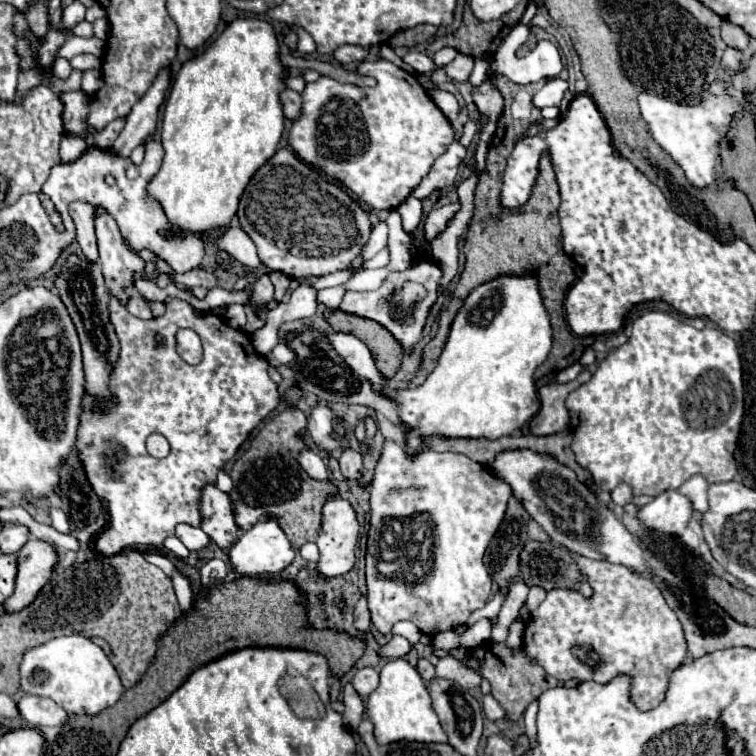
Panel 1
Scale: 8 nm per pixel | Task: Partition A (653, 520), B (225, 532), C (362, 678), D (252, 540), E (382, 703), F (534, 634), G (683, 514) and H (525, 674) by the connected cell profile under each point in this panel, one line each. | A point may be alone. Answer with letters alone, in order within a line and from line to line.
A G
B
C
D
E
F
H

